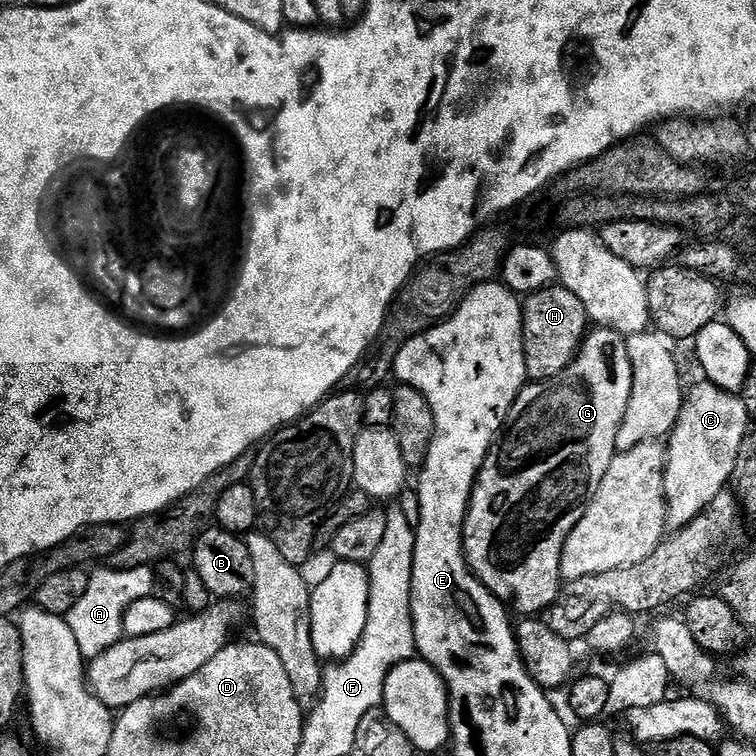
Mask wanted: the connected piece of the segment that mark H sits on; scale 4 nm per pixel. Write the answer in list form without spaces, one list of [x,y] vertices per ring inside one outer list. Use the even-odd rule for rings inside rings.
[[[563,286],[543,288],[523,301],[524,309],[524,361],[528,371],[528,380],[549,380],[576,356],[581,342],[590,331],[590,319],[587,308],[579,300],[577,294]]]

